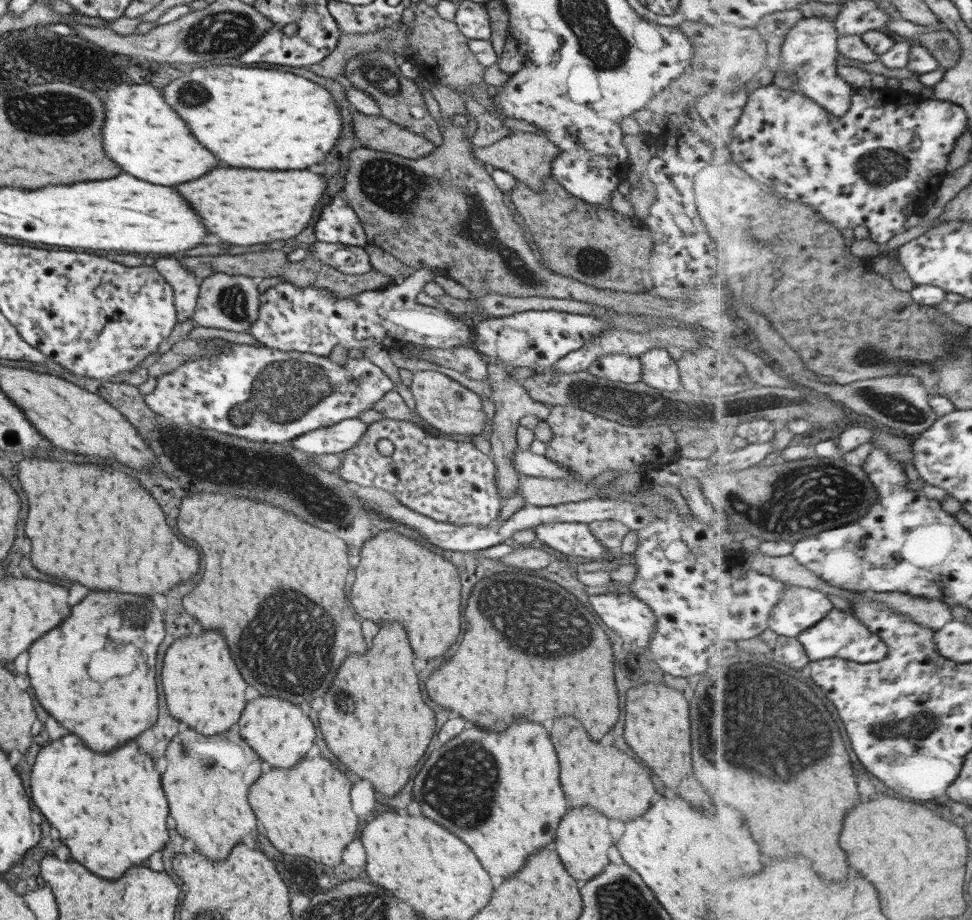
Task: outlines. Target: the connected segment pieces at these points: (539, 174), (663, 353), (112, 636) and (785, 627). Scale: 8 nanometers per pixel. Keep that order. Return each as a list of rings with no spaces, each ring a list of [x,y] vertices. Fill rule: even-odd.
[[[474,118],[470,119],[466,124],[466,137],[468,137],[468,143],[470,143],[474,156],[487,167],[509,172],[517,181],[524,183],[534,191],[541,191],[544,188],[544,180],[553,178],[551,166],[555,156],[559,153],[559,148],[544,135],[538,136],[538,134],[515,130],[492,145],[476,148],[471,139],[475,135],[477,127],[477,121]]]
[[[653,349],[646,352],[641,359],[641,381],[659,390],[683,389],[680,384],[676,360],[665,349]]]
[[[90,592],[72,608],[66,622],[36,640],[28,652],[28,674],[38,702],[96,752],[110,752],[138,738],[158,720],[154,666],[164,632],[162,612],[152,606],[152,600]]]
[[[792,586],[772,611],[771,629],[786,637],[799,637],[834,610],[836,606],[827,594]]]

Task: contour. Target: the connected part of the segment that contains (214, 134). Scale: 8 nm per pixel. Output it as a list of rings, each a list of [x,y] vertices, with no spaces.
[[[211,64],[182,74],[181,78],[164,87],[166,102],[186,120],[192,134],[204,144],[220,162],[234,168],[256,170],[304,170],[322,162],[342,134],[342,114],[324,86],[280,70],[240,68]]]

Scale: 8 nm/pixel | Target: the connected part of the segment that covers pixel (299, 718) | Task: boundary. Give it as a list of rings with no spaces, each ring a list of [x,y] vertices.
[[[266,696],[247,702],[241,712],[238,726],[240,726],[240,736],[254,748],[260,760],[276,768],[292,768],[298,764],[308,754],[316,738],[316,728],[308,717],[306,709],[302,709],[298,704]]]

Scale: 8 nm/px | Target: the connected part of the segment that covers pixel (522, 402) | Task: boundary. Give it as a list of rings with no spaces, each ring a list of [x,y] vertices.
[[[486,361],[488,378],[491,380],[491,387],[493,395],[491,400],[495,404],[495,415],[493,416],[493,430],[488,435],[491,442],[490,457],[495,463],[496,480],[499,487],[499,496],[502,500],[506,500],[517,492],[521,486],[519,472],[515,467],[515,451],[517,450],[516,430],[520,422],[520,418],[524,416],[538,416],[538,418],[545,420],[551,413],[550,408],[544,403],[536,402],[530,398],[526,389],[520,384],[520,381],[510,377],[510,368],[503,366],[503,364],[491,364]]]

